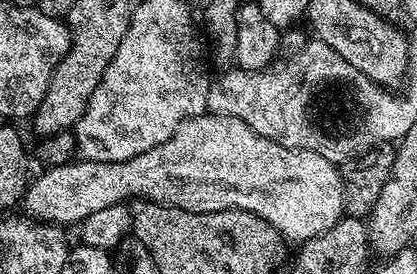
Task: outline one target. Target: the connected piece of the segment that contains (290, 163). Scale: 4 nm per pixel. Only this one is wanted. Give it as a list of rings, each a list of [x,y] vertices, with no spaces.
[[[205,114],[203,116],[192,116],[189,120],[184,120],[178,126],[178,130],[174,130],[174,134],[170,138],[166,138],[166,142],[162,142],[158,146],[154,146],[154,150],[146,150],[146,154],[138,154],[129,160],[122,162],[106,162],[105,160],[90,160],[87,158],[77,159],[75,162],[67,164],[54,164],[43,169],[44,173],[40,177],[33,179],[28,186],[28,193],[25,194],[22,201],[22,208],[25,208],[27,215],[37,222],[51,222],[57,226],[73,226],[79,225],[90,214],[94,214],[97,210],[106,210],[106,206],[114,206],[131,201],[131,196],[140,196],[145,201],[155,204],[171,206],[173,208],[187,208],[189,212],[217,212],[223,208],[241,208],[247,212],[258,214],[266,222],[270,222],[280,231],[280,235],[287,241],[303,242],[314,238],[320,234],[326,234],[326,230],[330,230],[340,220],[340,217],[345,215],[344,210],[344,177],[341,169],[337,165],[332,164],[326,158],[322,158],[322,154],[314,154],[305,148],[287,148],[278,142],[274,142],[270,138],[266,138],[262,134],[258,134],[253,130],[245,120],[240,120],[237,116],[222,116],[219,114]]]

